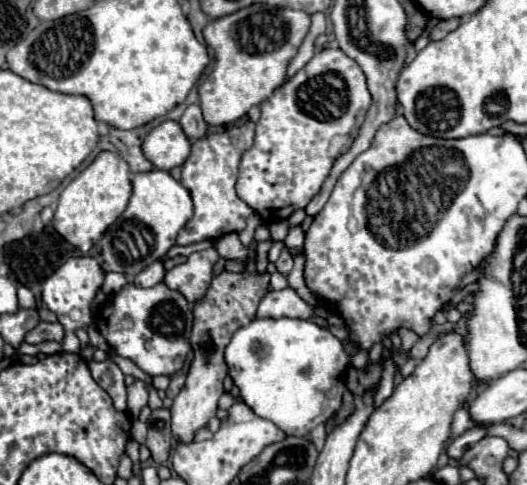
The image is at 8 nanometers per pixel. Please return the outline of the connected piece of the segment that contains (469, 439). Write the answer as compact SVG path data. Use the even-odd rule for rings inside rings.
M479 427L465 431L463 435L459 435L459 437L455 437L455 439L451 441L451 445L449 445L449 449L447 449L447 455L449 455L451 459L461 459L461 457L465 455L465 451L471 449L471 447L473 447L477 441L481 441L485 435L487 435L487 433L485 433L483 429L479 429Z

